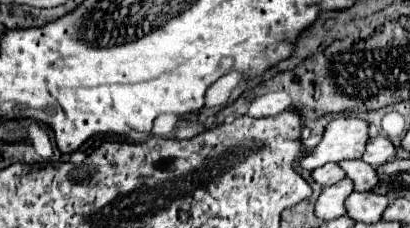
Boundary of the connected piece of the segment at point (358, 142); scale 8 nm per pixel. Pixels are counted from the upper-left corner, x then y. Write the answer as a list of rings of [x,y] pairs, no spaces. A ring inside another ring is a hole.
[[[339,115],[325,127],[317,147],[311,153],[307,153],[299,161],[299,165],[305,171],[313,171],[317,167],[323,167],[325,163],[361,159],[367,139],[367,123],[363,119]]]

